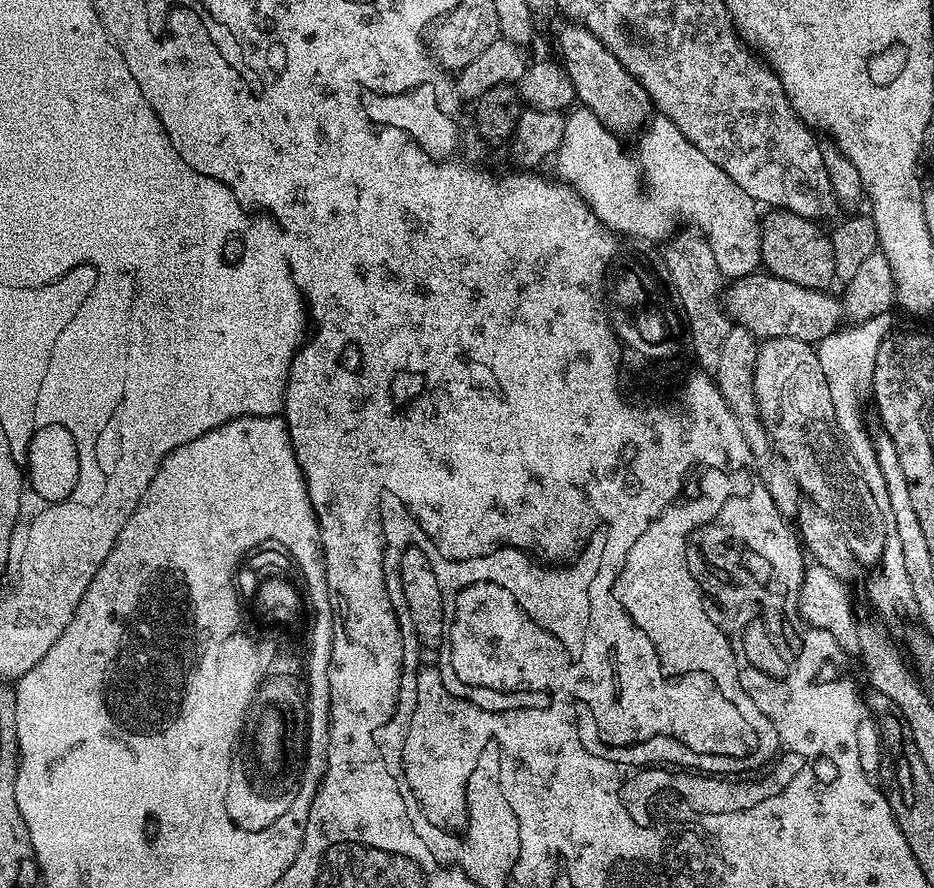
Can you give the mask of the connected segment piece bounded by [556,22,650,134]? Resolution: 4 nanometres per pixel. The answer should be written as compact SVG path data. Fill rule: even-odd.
M564 22L560 28L560 33L556 36L556 44L560 47L561 57L559 56L559 59L562 61L563 68L568 71L568 77L576 91L575 99L583 107L590 109L609 131L615 134L632 132L640 123L639 128L649 119L650 101L644 87L626 71L622 62L618 62L618 58L614 58L614 54L609 48L602 46L602 42L598 38L594 38L594 34L590 34L590 30L584 28L583 24Z

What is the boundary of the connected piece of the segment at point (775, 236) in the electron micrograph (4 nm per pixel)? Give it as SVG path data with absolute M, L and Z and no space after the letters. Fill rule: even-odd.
M772 210L760 220L761 256L760 263L771 275L798 286L831 289L837 283L834 264L834 246L831 235L823 232L821 225L814 220L802 218L783 210Z

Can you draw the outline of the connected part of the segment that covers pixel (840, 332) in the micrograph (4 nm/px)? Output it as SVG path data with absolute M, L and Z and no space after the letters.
M892 312L876 314L873 318L847 325L848 328L844 326L837 329L820 340L816 346L819 365L822 367L822 374L826 377L830 398L834 404L837 427L841 435L848 441L863 477L870 482L879 482L882 478L882 470L878 466L875 441L862 424L862 398L864 396L866 398L871 391L878 347L895 329L893 318Z

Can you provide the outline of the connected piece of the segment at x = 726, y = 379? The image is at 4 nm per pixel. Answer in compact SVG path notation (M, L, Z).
M739 326L729 327L726 339L722 342L722 350L718 350L718 366L714 369L714 379L722 398L726 398L726 406L730 406L730 414L734 414L734 422L738 422L738 430L742 430L742 438L746 438L746 446L750 446L750 458L754 462L758 478L762 478L762 486L770 490L770 498L774 498L774 506L778 506L780 513L792 518L798 510L802 493L794 474L790 474L790 466L786 466L782 454L778 454L760 417L758 398L754 392L757 347L757 337L750 330Z

